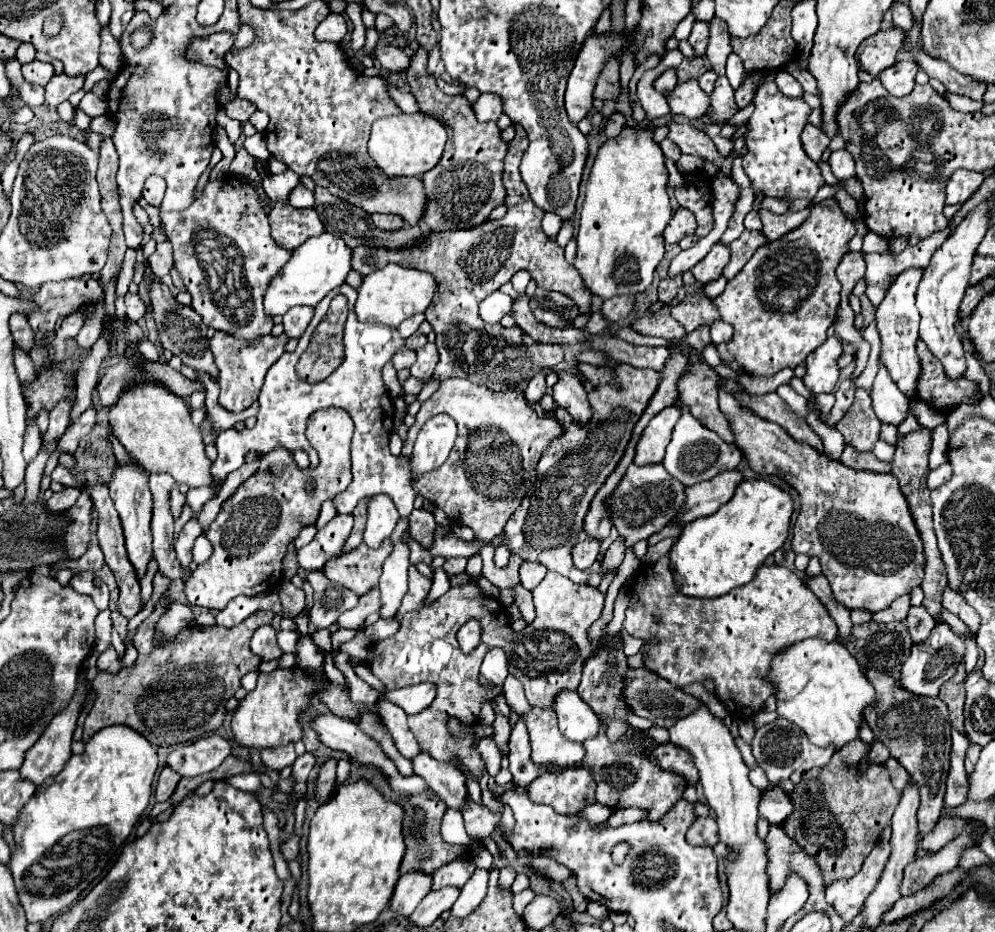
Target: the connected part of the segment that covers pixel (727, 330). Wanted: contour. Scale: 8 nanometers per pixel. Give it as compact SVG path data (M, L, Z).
M715 321L715 323L711 325L711 339L713 339L715 345L727 343L729 337L733 337L733 327L731 327L729 323L725 323L725 321Z

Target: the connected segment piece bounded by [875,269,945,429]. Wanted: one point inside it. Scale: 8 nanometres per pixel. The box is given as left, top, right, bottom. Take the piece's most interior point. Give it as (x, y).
(897, 318)

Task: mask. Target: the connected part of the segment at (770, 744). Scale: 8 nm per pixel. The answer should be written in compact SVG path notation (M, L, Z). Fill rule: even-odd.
M777 719L777 721L773 721L773 723L769 723L769 725L761 727L761 729L757 729L751 747L753 747L753 755L755 755L757 763L765 769L765 773L769 777L769 787L777 787L779 781L789 779L789 775L795 769L807 771L811 767L827 765L831 761L833 753L837 751L837 749L833 749L833 745L827 745L827 747L813 745L805 737L805 733L801 729L797 729L797 725L793 725L791 721L785 721L785 719Z

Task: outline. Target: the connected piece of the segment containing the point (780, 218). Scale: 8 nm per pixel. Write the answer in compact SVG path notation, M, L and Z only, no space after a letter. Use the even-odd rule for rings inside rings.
M759 209L759 215L761 215L761 221L763 221L763 235L769 241L773 241L773 239L783 237L791 229L799 227L807 219L809 209L803 209L803 211L787 211L783 215L775 215L775 213L767 211L767 209Z

